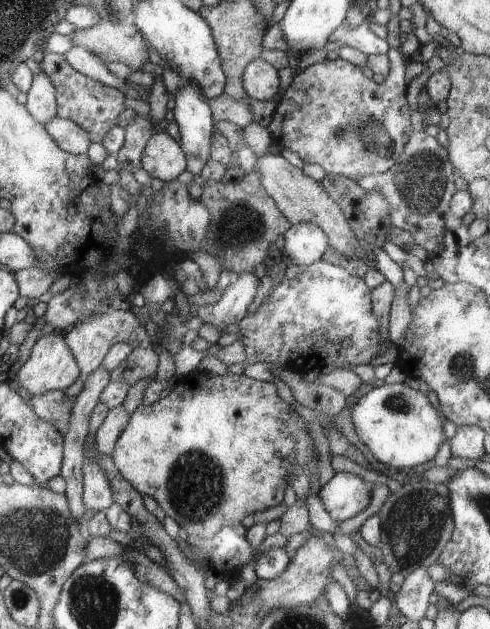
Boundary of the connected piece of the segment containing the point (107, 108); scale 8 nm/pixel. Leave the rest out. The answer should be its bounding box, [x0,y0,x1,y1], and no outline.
[40,52,126,144]

